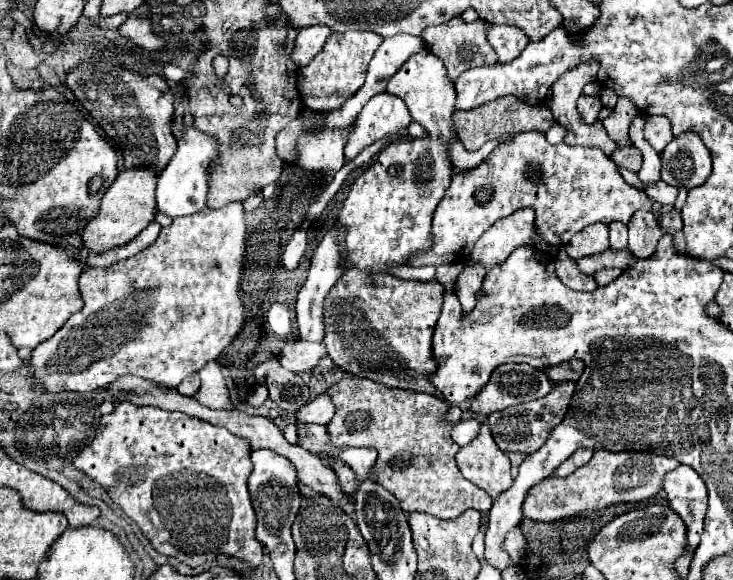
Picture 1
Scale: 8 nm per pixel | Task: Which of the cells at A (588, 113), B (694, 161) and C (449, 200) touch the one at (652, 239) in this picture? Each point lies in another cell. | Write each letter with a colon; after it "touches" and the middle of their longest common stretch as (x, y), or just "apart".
A: apart
B: apart
C: touches (638, 211)

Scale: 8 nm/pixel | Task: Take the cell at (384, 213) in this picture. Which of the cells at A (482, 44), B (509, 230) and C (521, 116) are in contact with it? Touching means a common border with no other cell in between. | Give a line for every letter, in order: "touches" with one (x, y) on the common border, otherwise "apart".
A: touches (441, 61)
B: apart
C: touches (454, 125)

